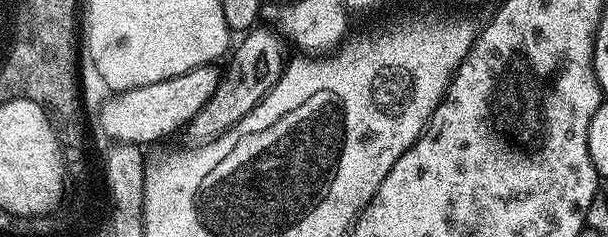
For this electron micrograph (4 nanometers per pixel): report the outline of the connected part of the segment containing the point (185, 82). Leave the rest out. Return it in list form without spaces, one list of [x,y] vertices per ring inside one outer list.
[[[194,65],[193,69],[183,72],[179,76],[171,76],[159,80],[155,84],[135,86],[113,96],[113,99],[101,110],[101,124],[113,140],[125,144],[146,144],[157,142],[176,130],[190,125],[195,115],[203,108],[218,85],[223,74],[213,66]]]

